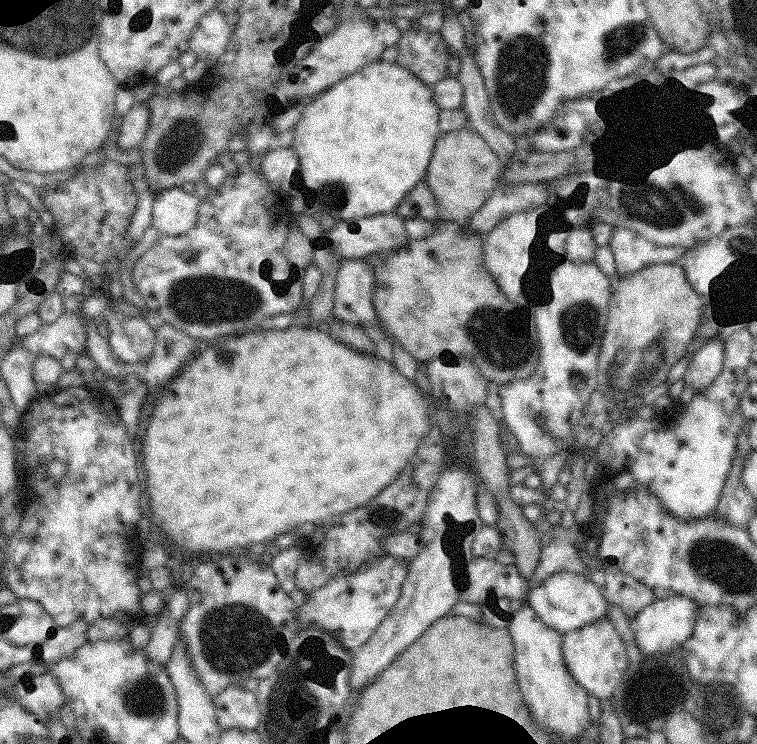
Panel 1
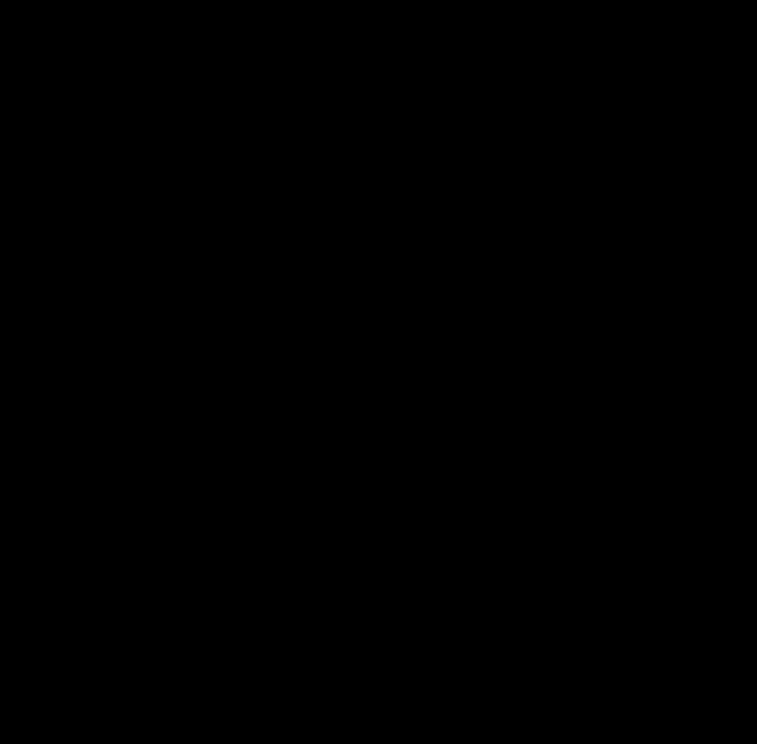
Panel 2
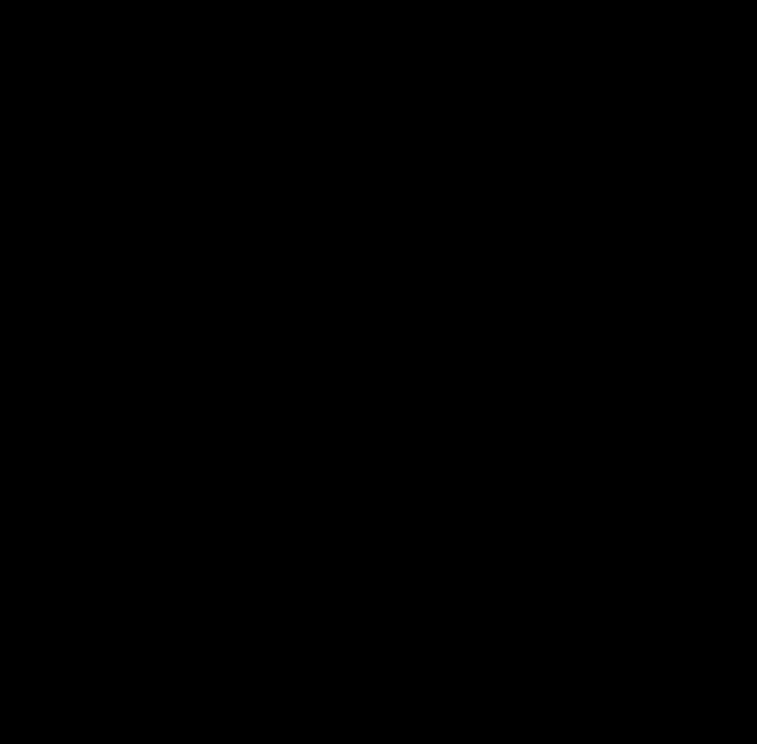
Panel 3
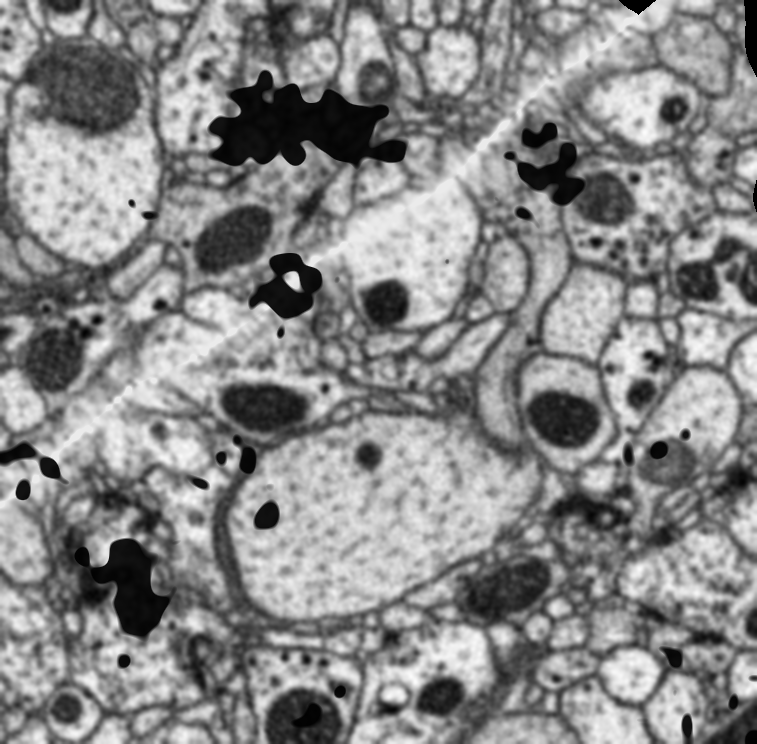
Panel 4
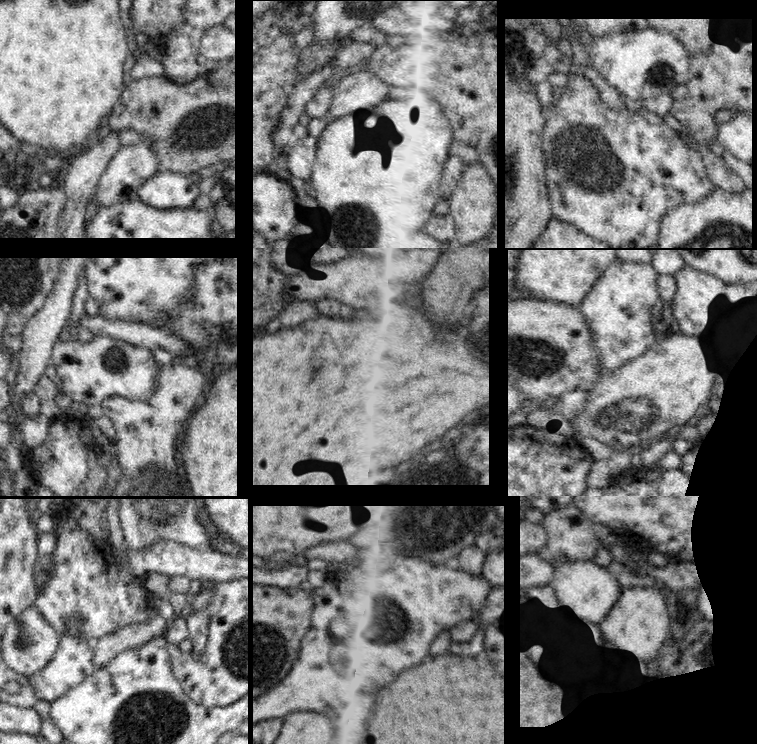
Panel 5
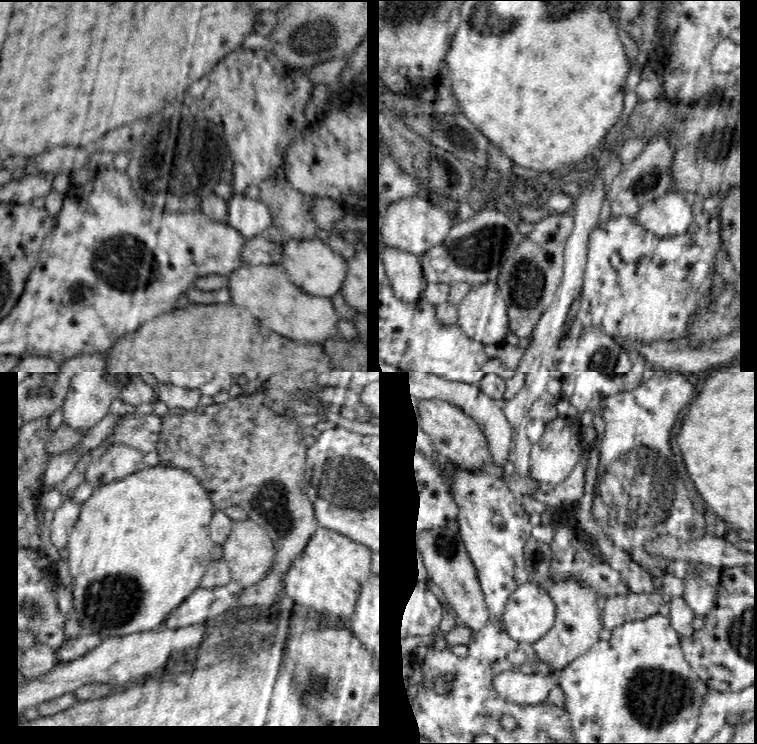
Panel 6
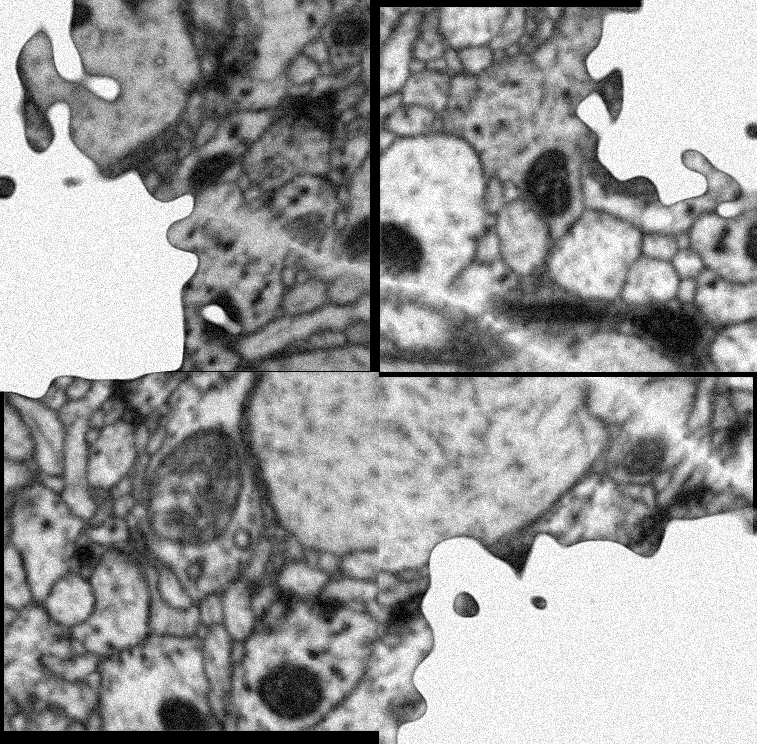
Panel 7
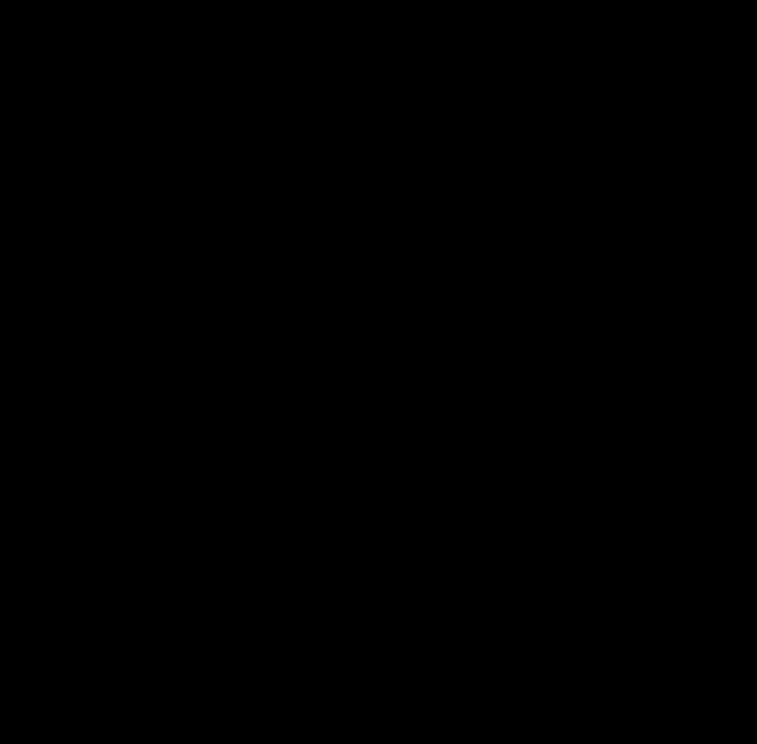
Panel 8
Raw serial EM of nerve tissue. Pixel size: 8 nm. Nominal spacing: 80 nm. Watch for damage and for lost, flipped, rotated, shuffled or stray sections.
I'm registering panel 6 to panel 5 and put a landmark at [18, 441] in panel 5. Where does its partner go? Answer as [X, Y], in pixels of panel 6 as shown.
[516, 439]

